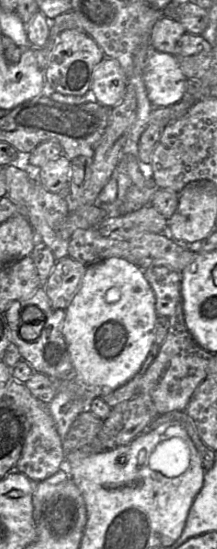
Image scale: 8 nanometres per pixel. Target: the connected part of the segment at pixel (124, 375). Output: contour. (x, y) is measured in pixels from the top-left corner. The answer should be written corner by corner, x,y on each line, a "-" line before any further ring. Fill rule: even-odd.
110,257
86,265
80,287
65,309
63,325
74,376
99,392
112,391
124,385
141,369
155,343
157,317
155,293
142,268
121,257

